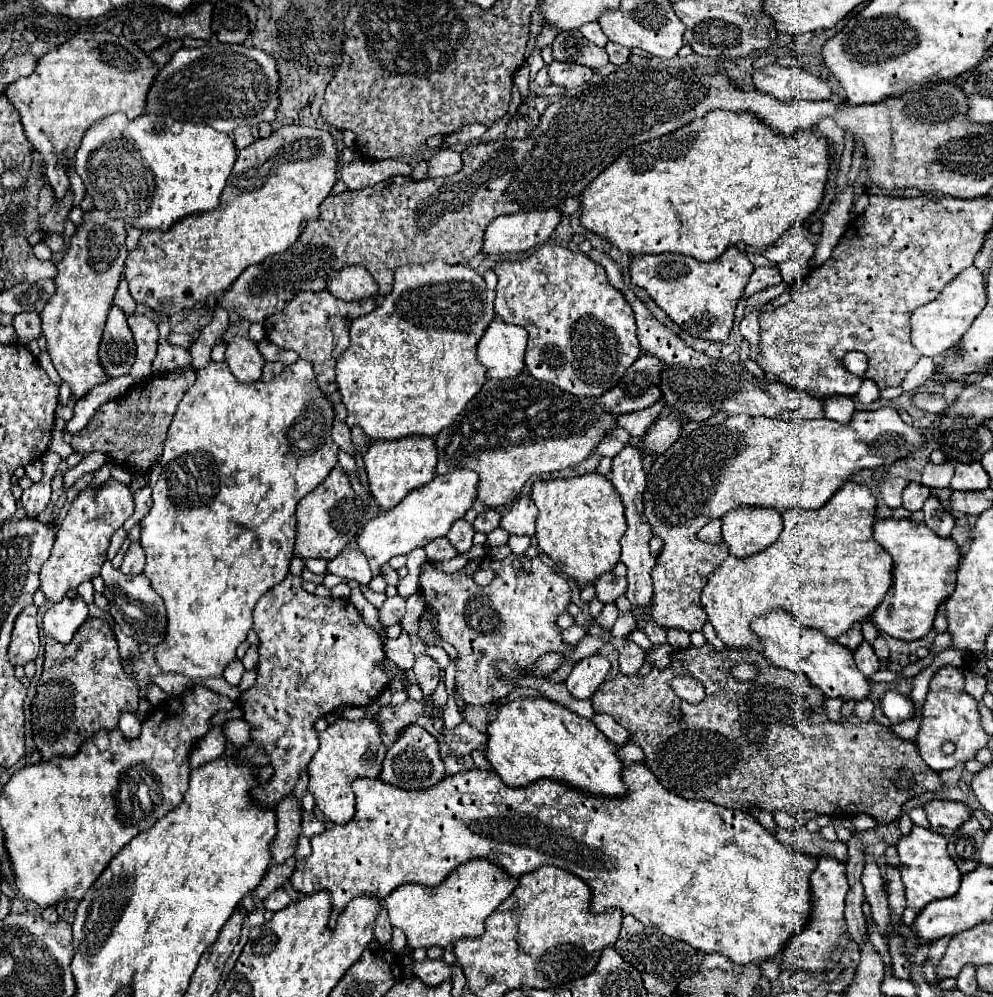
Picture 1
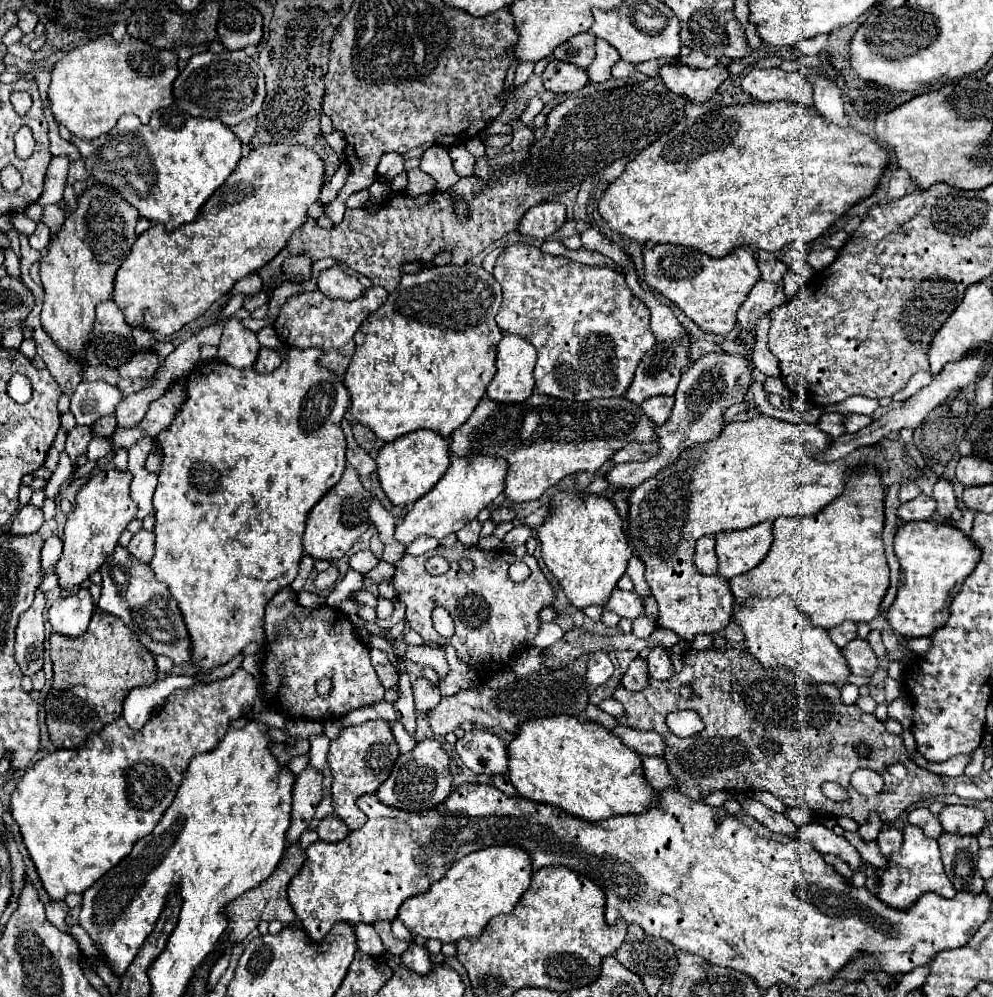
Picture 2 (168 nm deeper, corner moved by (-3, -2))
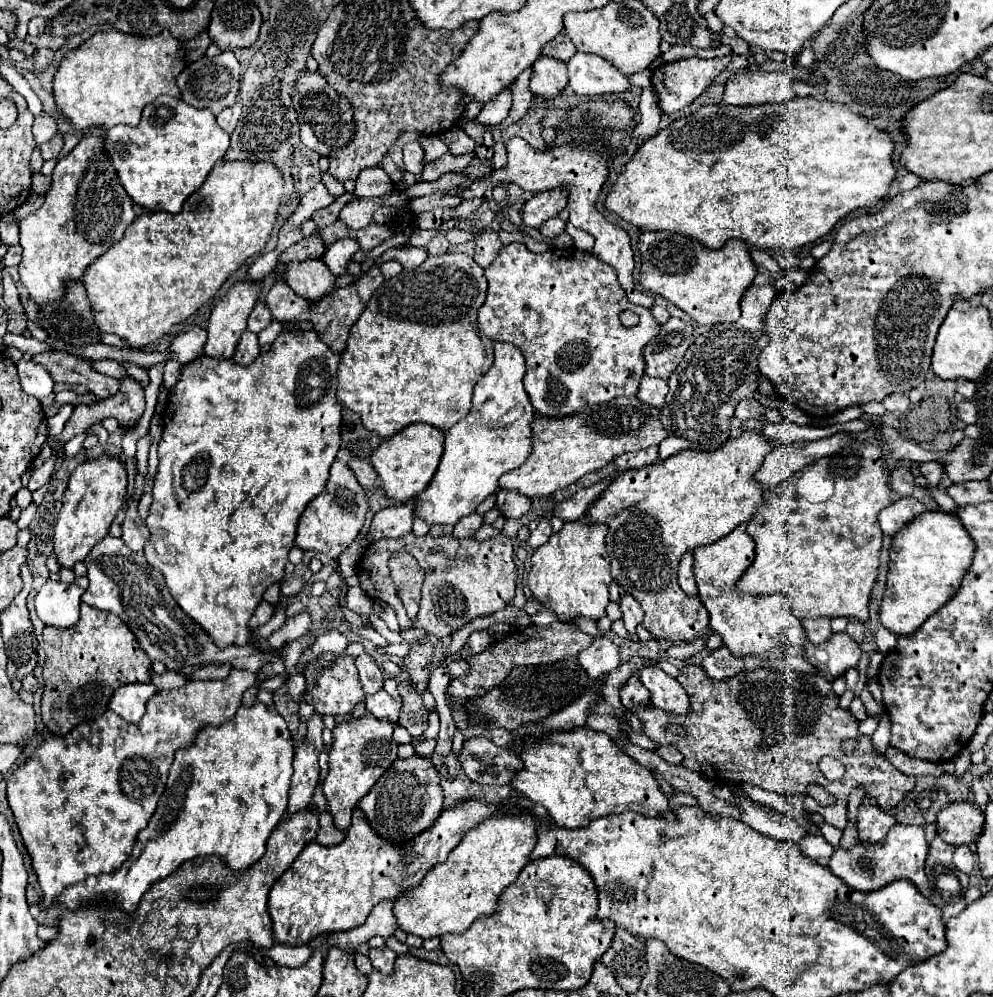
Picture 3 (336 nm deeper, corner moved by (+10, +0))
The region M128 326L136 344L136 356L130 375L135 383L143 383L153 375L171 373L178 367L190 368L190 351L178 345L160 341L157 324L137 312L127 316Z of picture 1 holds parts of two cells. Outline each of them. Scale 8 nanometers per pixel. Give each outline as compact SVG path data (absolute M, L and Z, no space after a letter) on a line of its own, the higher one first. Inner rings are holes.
M137 312L129 314L127 322L136 344L136 356L130 375L135 383L143 383L143 380L152 376L152 366L160 342L158 327L152 319Z
M160 341L152 366L152 376L171 373L178 367L190 368L190 366L192 366L192 356L188 349Z

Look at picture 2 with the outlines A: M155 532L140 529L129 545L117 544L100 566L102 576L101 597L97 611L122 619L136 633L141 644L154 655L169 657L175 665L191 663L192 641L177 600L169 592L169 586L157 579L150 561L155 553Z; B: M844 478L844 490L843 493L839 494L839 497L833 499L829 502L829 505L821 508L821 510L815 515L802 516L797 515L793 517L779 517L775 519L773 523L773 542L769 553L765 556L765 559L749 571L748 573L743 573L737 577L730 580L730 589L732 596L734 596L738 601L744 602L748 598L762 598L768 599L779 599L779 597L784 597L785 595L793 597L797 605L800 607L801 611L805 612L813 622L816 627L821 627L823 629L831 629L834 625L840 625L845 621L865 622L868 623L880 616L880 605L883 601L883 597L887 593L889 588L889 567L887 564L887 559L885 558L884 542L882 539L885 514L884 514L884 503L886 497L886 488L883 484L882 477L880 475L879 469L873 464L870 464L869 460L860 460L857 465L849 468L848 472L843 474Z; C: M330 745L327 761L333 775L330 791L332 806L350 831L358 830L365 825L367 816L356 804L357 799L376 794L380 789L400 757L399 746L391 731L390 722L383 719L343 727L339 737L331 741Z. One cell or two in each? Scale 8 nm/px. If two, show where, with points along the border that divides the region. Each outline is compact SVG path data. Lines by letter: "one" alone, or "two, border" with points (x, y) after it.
A: two, border (126, 545), (126, 549), (133, 556), (149, 563)
B: one
C: one

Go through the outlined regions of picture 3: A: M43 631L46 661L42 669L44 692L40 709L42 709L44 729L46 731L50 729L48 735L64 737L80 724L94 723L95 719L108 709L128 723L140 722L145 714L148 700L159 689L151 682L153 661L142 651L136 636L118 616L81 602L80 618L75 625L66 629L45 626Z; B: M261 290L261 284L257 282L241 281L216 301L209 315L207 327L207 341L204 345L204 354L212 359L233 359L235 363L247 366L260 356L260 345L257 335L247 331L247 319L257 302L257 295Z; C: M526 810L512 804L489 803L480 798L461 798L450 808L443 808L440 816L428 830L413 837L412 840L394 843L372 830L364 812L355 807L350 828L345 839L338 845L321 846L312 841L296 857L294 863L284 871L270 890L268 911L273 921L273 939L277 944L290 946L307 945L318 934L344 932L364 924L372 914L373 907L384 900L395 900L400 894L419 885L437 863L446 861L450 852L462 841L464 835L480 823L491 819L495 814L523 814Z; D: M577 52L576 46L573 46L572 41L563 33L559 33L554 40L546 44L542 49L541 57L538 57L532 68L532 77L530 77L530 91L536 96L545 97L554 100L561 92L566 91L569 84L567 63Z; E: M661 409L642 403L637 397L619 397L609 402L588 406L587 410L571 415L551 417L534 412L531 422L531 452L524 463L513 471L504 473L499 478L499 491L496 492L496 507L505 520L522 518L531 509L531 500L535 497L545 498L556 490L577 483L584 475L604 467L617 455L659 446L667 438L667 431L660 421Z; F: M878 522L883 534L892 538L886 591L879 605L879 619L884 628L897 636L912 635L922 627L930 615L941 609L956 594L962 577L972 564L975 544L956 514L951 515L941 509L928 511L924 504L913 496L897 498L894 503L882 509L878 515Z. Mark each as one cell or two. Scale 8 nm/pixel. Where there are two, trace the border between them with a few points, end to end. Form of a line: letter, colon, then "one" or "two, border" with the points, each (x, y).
A: two, border (150, 682), (120, 685), (109, 698), (108, 708)
B: two, border (246, 331), (239, 337), (233, 352), (233, 358)
C: one
D: two, border (542, 55), (559, 58), (566, 64)
E: two, border (499, 489), (516, 490), (531, 499)
F: two, border (926, 511), (914, 517), (891, 537)

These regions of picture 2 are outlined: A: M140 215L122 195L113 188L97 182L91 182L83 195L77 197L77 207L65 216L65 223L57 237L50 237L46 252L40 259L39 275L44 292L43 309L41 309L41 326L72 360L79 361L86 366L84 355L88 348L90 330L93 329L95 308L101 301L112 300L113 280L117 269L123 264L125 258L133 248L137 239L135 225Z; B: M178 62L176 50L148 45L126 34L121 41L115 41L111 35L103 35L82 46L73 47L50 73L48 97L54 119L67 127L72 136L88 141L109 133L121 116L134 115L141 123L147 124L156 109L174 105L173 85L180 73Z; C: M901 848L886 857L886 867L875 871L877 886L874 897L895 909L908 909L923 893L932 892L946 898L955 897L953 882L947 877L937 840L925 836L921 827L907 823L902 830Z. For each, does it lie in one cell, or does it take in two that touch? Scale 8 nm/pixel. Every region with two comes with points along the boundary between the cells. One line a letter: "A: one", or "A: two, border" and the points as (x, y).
A: one
B: one
C: one

